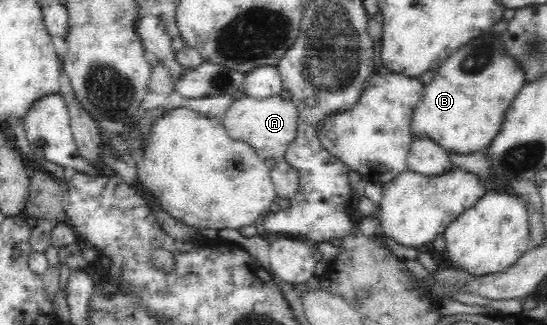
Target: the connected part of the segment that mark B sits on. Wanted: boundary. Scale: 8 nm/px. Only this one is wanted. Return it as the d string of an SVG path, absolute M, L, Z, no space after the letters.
M487 31L457 48L439 68L433 69L433 79L424 85L422 97L412 114L411 132L414 136L428 136L447 152L479 152L488 148L503 124L509 105L526 83L520 62L507 53L503 41L503 33Z

